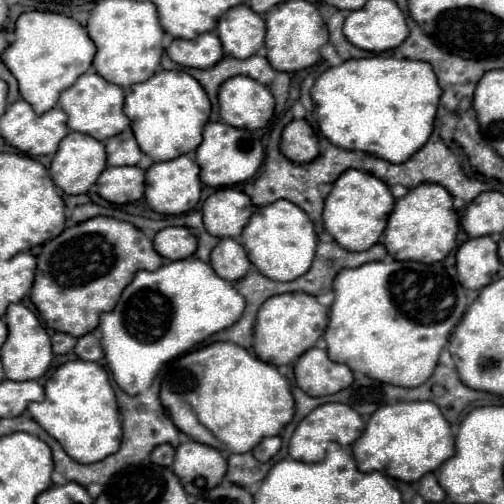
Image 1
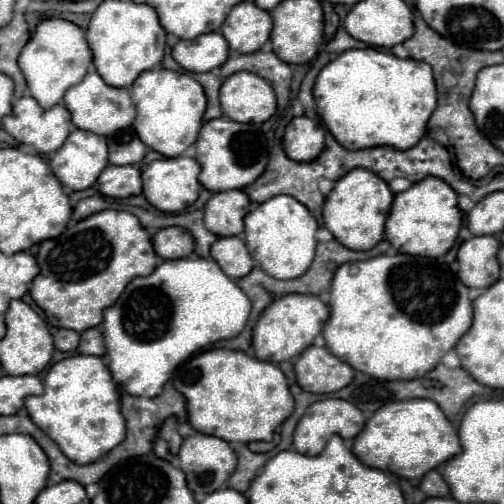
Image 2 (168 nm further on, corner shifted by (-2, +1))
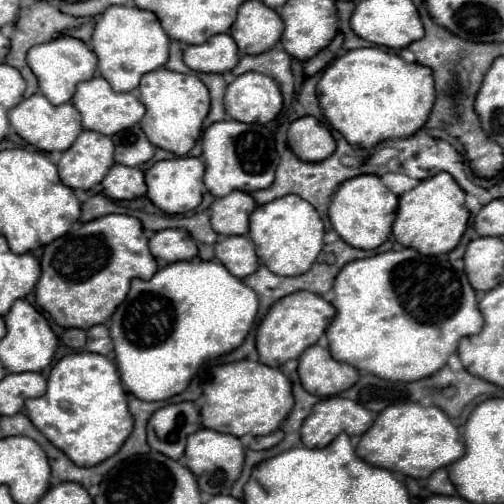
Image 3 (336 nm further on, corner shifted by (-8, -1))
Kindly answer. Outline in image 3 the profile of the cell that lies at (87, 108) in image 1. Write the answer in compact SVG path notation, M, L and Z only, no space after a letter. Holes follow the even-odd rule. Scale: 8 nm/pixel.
M94 77L90 81L80 83L76 87L72 103L82 113L82 127L90 131L98 131L102 135L114 135L118 131L124 131L136 125L146 113L144 105L132 93L116 93L104 77Z

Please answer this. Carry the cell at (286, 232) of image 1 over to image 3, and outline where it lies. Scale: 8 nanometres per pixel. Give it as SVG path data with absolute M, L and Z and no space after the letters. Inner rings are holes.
M286 195L256 207L250 215L250 239L254 241L260 263L276 275L302 275L322 251L324 225L318 211L298 195Z

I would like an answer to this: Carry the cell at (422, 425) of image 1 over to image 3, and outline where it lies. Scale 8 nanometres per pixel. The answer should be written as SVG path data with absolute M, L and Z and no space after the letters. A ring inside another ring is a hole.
M396 403L386 407L360 437L356 453L370 465L422 479L460 459L460 455L464 455L464 441L442 409L434 405L422 407L420 403Z

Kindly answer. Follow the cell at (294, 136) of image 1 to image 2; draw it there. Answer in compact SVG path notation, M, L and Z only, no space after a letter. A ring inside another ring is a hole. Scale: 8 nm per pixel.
M294 117L284 131L282 147L294 161L312 161L324 147L324 129L308 117Z

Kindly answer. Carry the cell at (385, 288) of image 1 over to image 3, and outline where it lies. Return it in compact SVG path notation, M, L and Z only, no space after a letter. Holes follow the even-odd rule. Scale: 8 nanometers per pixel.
M414 249L378 253L346 263L334 285L336 297L332 305L336 307L336 317L326 329L330 353L336 361L352 363L356 369L372 373L380 379L408 383L430 377L446 365L452 353L456 353L462 337L476 335L484 325L472 285L468 283L464 271L450 265L448 255L426 257Z

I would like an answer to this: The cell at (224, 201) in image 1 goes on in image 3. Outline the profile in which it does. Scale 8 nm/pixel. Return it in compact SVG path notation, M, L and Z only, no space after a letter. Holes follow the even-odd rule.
M232 191L226 197L216 199L210 205L212 229L220 235L246 235L248 217L256 209L252 195L244 191Z

